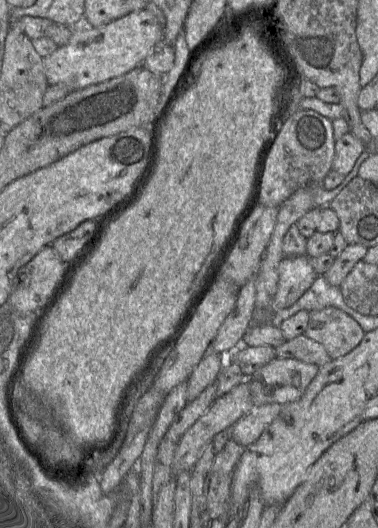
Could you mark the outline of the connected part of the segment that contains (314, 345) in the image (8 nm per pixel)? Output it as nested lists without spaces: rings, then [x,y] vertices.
[[[304,334],[288,339],[273,348],[275,348],[276,357],[296,359],[316,364],[319,367],[332,360],[320,343],[306,337]]]

